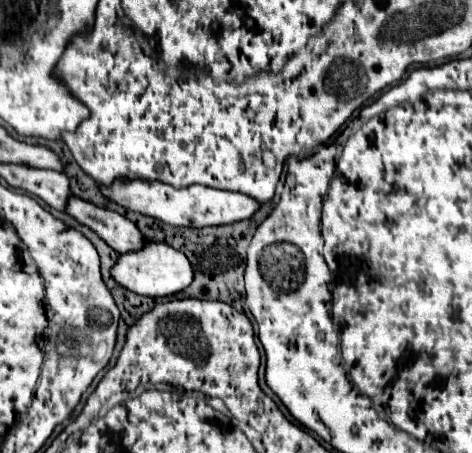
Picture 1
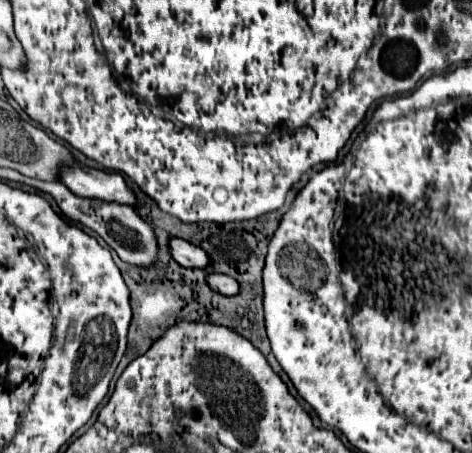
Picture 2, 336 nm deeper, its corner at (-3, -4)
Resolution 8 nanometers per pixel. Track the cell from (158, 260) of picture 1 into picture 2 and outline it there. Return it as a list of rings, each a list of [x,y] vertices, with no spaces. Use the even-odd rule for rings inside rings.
[[[211,274],[211,276],[207,276],[207,282],[209,282],[209,286],[215,292],[219,292],[223,296],[235,296],[235,294],[239,294],[239,282],[235,278],[231,278],[231,276]]]

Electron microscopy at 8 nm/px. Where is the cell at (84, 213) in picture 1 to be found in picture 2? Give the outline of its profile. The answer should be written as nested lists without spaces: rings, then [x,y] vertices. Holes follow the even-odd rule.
[[[171,238],[171,252],[175,260],[185,268],[207,268],[211,266],[211,258],[203,248],[197,248],[181,238]]]

